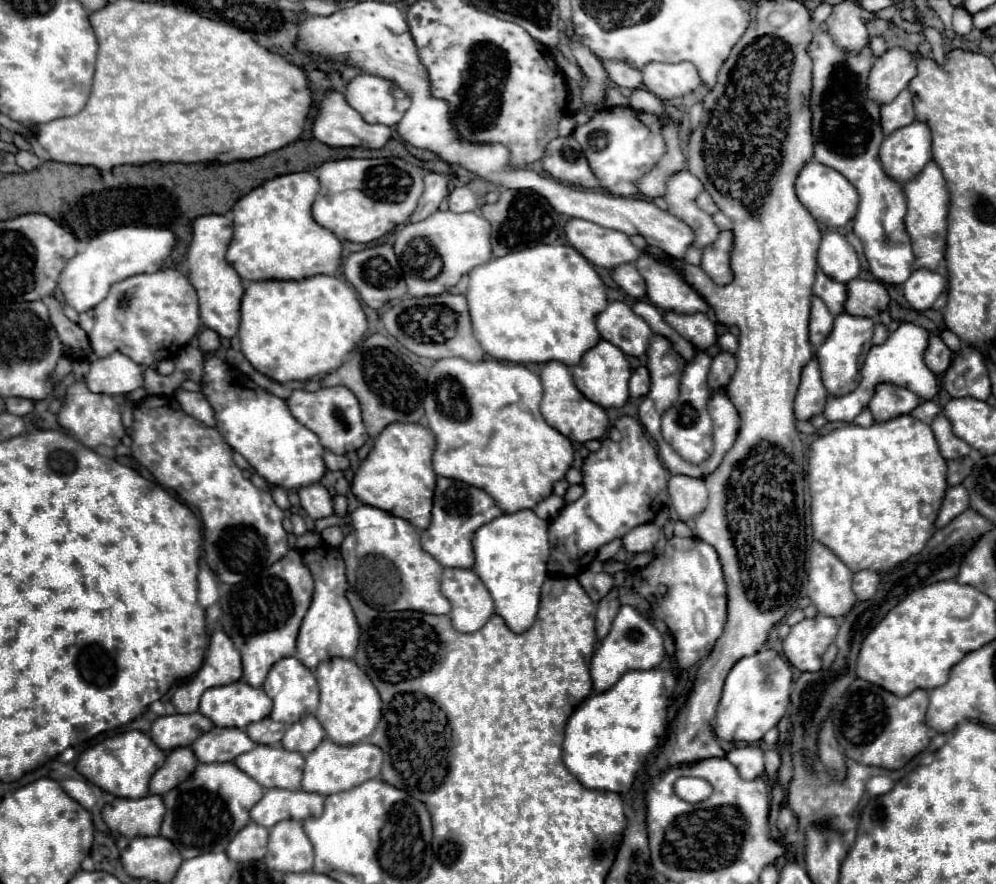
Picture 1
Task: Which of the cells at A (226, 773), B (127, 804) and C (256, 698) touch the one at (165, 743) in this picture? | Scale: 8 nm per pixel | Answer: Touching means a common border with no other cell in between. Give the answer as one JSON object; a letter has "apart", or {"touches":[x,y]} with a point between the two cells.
{"A":"apart","B":"apart","C":{"touches":[206,717]}}

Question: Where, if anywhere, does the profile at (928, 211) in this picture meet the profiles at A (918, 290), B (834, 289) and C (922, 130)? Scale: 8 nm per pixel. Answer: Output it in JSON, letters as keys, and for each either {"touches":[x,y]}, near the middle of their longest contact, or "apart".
{"A":{"touches":[928,268]},"B":"apart","C":{"touches":[918,172]}}

